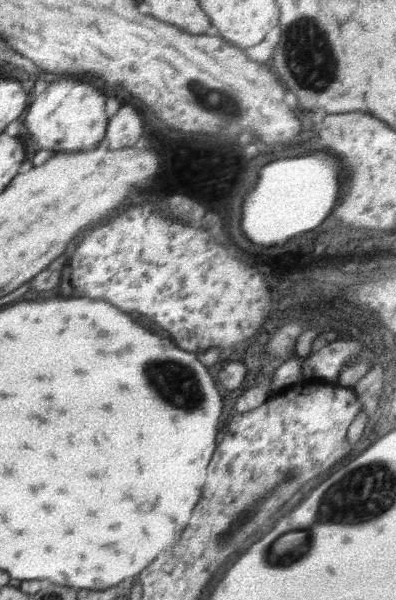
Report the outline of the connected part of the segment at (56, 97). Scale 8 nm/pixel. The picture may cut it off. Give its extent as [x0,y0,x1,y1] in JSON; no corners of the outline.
[25,75,107,151]

